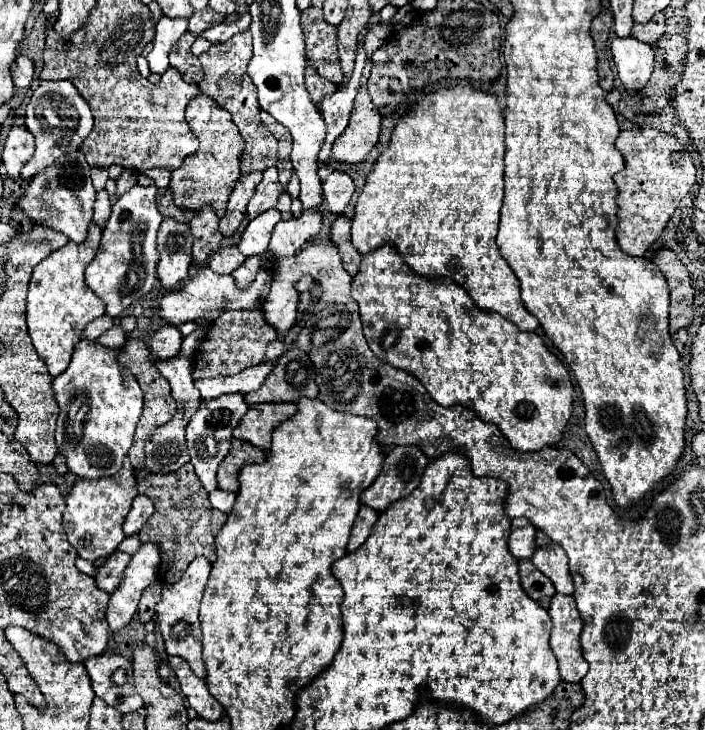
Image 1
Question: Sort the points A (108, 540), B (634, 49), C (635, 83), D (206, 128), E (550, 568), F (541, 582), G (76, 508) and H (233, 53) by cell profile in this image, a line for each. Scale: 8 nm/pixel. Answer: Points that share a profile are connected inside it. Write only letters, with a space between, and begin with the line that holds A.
A G
B C
D
E
F
H

